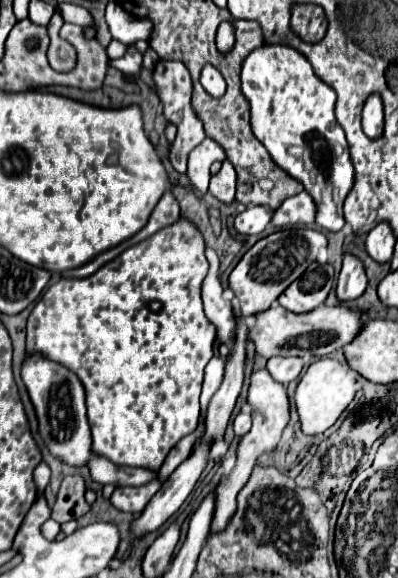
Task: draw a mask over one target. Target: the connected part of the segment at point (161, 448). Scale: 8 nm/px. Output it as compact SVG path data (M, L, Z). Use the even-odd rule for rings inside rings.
M183 215L179 217L177 223L167 225L159 229L155 235L143 239L137 245L131 245L125 249L121 255L117 255L113 261L105 263L97 273L85 279L61 279L55 285L51 285L45 295L39 299L27 320L26 332L26 354L43 353L45 357L69 367L79 375L79 379L85 385L87 417L91 423L91 433L93 433L93 451L99 455L105 455L117 465L133 465L133 467L145 467L151 471L159 471L167 453L183 439L185 435L193 433L197 427L199 419L199 393L201 393L201 383L203 383L203 369L213 357L213 341L215 341L215 325L209 323L209 319L203 313L203 303L201 303L201 283L207 275L207 259L205 259L205 241L197 225ZM153 301L161 301L161 311L153 311L151 305Z

